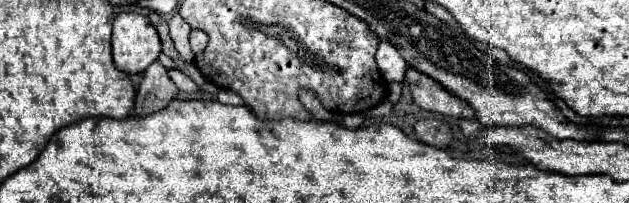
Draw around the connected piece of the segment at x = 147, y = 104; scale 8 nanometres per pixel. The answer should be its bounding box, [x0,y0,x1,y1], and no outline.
[135,63,179,117]

